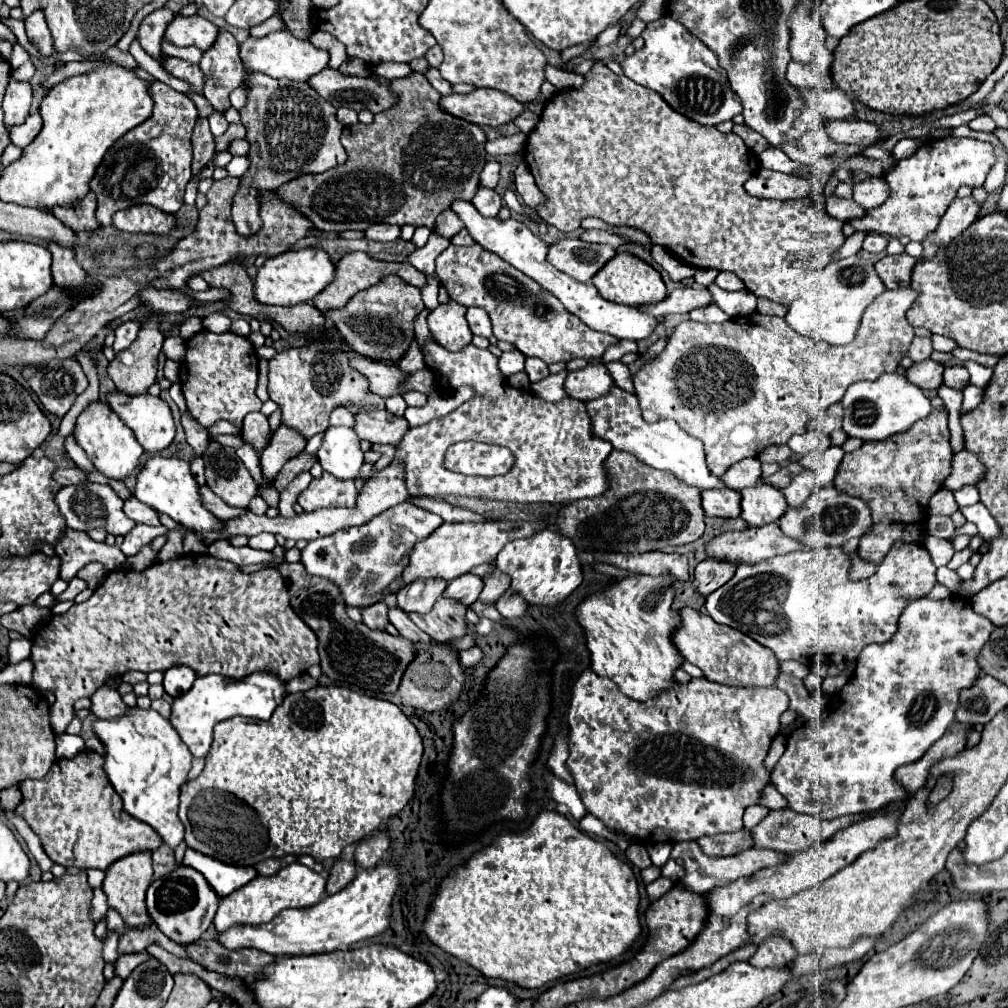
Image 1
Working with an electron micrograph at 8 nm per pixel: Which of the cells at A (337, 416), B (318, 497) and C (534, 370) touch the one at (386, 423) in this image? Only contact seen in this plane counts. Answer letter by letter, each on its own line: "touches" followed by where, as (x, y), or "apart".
A: touches (354, 419)
B: apart
C: apart

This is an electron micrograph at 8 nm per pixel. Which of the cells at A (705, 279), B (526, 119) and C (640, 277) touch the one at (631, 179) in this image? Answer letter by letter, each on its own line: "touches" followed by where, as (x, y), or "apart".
A: touches (709, 268)
B: touches (535, 125)
C: apart

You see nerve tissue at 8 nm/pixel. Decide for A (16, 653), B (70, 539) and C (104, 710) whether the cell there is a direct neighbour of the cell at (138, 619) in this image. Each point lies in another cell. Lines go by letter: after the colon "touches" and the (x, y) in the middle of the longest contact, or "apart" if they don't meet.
A: touches (31, 647)
B: touches (117, 569)
C: touches (97, 688)

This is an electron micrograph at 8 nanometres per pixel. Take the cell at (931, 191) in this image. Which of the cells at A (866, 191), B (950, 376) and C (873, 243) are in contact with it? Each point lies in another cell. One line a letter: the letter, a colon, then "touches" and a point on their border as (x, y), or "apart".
A: touches (888, 193)
B: apart
C: touches (879, 234)

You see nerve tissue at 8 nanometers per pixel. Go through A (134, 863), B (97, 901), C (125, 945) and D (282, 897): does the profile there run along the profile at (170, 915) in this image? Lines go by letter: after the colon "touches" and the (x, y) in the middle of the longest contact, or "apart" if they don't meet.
A: touches (145, 903)
B: apart
C: touches (167, 936)
D: touches (215, 911)

